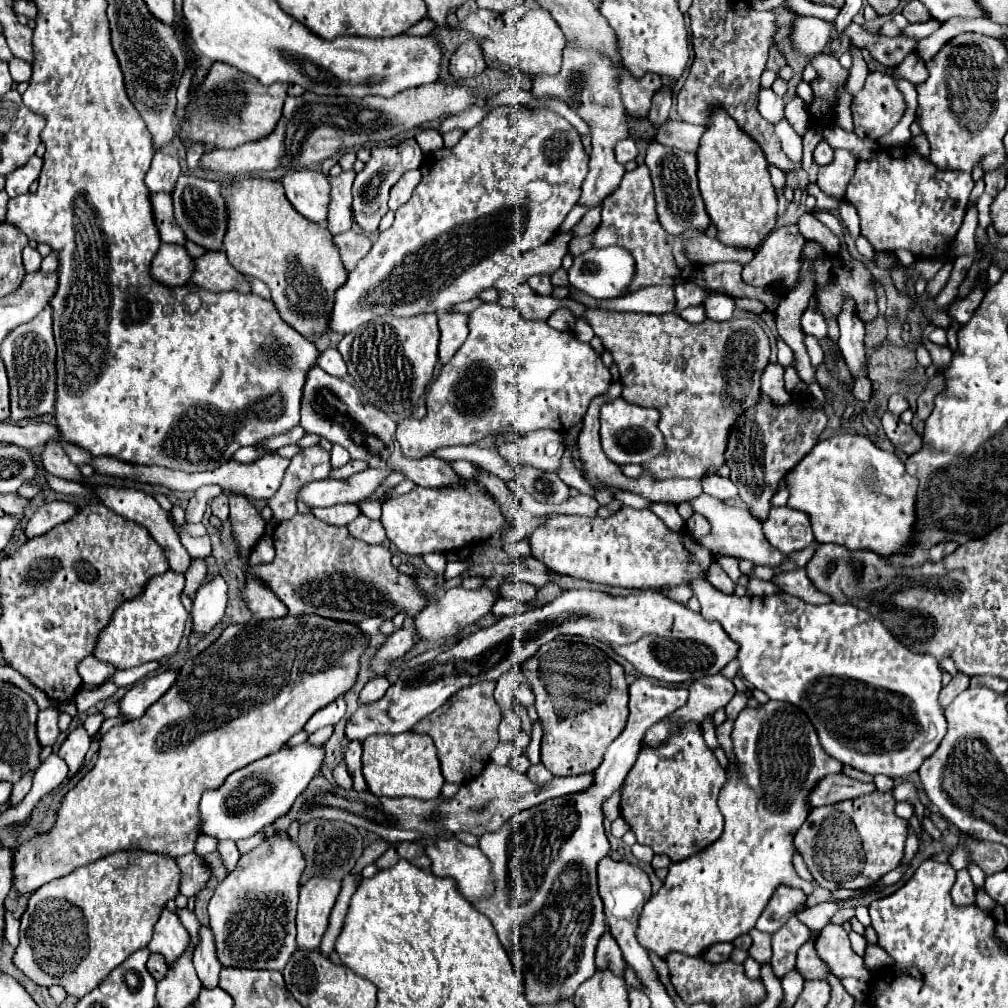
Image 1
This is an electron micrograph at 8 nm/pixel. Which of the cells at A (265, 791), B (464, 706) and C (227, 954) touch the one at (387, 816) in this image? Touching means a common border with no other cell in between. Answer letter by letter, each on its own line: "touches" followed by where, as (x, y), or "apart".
A: touches (294, 802)
B: touches (475, 775)
C: touches (279, 830)

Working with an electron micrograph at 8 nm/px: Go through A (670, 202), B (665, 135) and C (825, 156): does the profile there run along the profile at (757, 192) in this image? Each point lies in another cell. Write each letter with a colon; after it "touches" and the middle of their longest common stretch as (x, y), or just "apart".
A: touches (699, 190)
B: touches (700, 140)
C: apart

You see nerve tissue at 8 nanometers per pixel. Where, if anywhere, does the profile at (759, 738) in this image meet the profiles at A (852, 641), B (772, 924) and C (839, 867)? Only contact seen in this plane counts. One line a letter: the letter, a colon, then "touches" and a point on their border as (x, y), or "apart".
A: touches (812, 727)
B: touches (773, 893)
C: touches (796, 831)

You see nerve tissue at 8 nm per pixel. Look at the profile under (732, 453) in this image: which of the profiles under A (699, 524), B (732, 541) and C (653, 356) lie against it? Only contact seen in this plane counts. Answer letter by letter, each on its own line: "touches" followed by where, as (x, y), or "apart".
A: apart
B: touches (753, 516)
C: touches (734, 424)

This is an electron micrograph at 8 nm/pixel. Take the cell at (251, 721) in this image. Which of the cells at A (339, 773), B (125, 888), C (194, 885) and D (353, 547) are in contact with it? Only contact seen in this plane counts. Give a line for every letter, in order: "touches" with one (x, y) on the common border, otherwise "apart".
A: apart
B: touches (102, 858)
C: touches (185, 853)
D: touches (322, 617)

